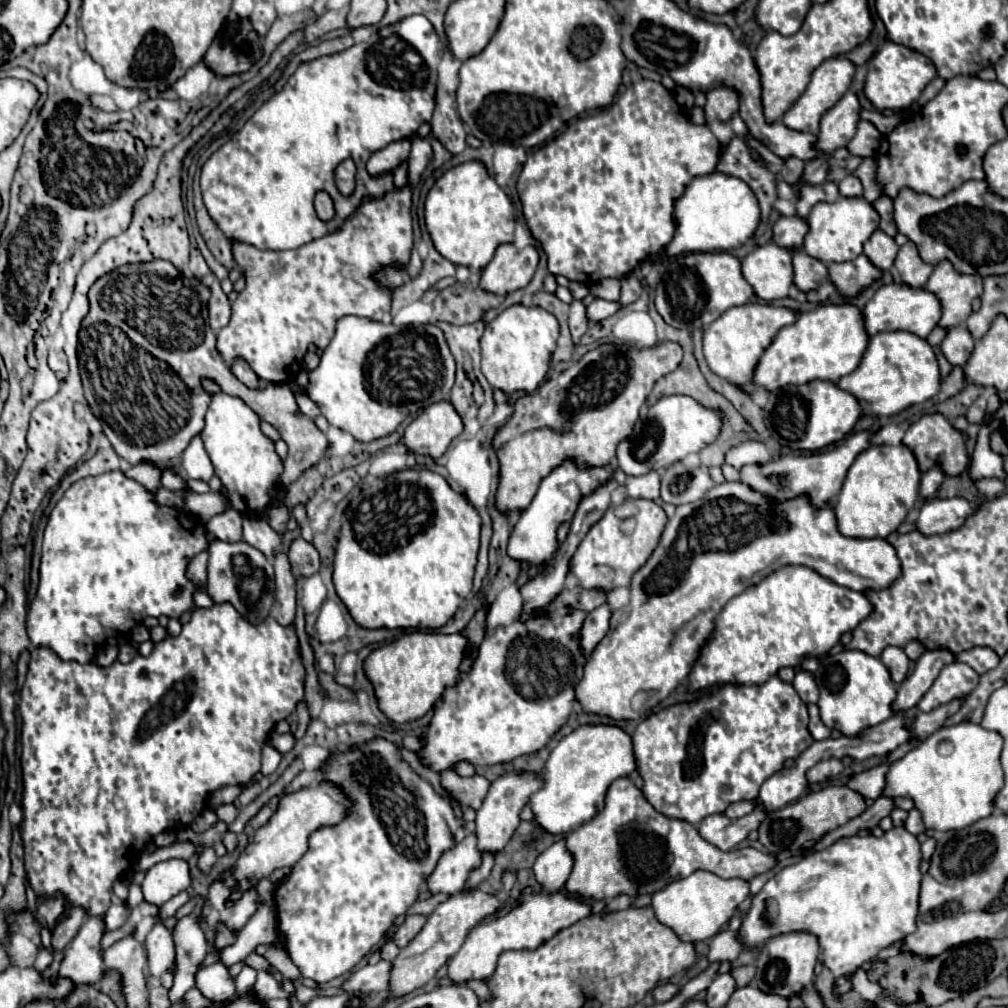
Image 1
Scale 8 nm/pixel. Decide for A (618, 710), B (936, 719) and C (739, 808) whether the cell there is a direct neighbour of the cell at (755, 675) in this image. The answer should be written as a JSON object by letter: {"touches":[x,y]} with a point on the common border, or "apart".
{"A":{"touches":[757,584]},"B":"apart","C":"apart"}

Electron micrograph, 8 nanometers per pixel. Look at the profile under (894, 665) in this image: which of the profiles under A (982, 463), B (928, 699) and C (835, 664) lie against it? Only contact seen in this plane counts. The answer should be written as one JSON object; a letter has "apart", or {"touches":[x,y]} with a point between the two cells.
{"A":"apart","B":"apart","C":{"touches":[887,669]}}

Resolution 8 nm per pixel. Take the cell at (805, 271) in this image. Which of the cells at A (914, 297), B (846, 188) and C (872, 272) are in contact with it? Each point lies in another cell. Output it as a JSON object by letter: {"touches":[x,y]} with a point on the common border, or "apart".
{"A":"apart","B":"apart","C":{"touches":[827,272]}}

